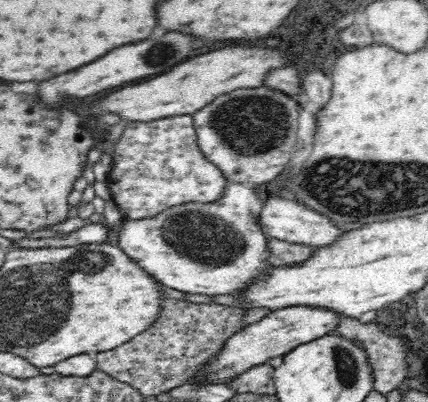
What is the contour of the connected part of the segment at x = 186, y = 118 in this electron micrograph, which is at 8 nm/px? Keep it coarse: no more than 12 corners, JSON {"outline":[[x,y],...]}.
{"outline":[[192,114],[130,122],[107,178],[123,220],[215,203]]}

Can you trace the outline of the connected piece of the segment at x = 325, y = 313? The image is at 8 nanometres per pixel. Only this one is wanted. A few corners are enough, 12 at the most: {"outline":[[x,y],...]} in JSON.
{"outline":[[276,309],[233,334],[201,370],[224,382],[274,356],[333,335],[339,312]]}

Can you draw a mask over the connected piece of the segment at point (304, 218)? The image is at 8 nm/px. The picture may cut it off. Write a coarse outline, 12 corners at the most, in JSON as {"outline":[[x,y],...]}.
{"outline":[[272,197],[261,229],[290,244],[330,248],[348,231],[326,215]]}

